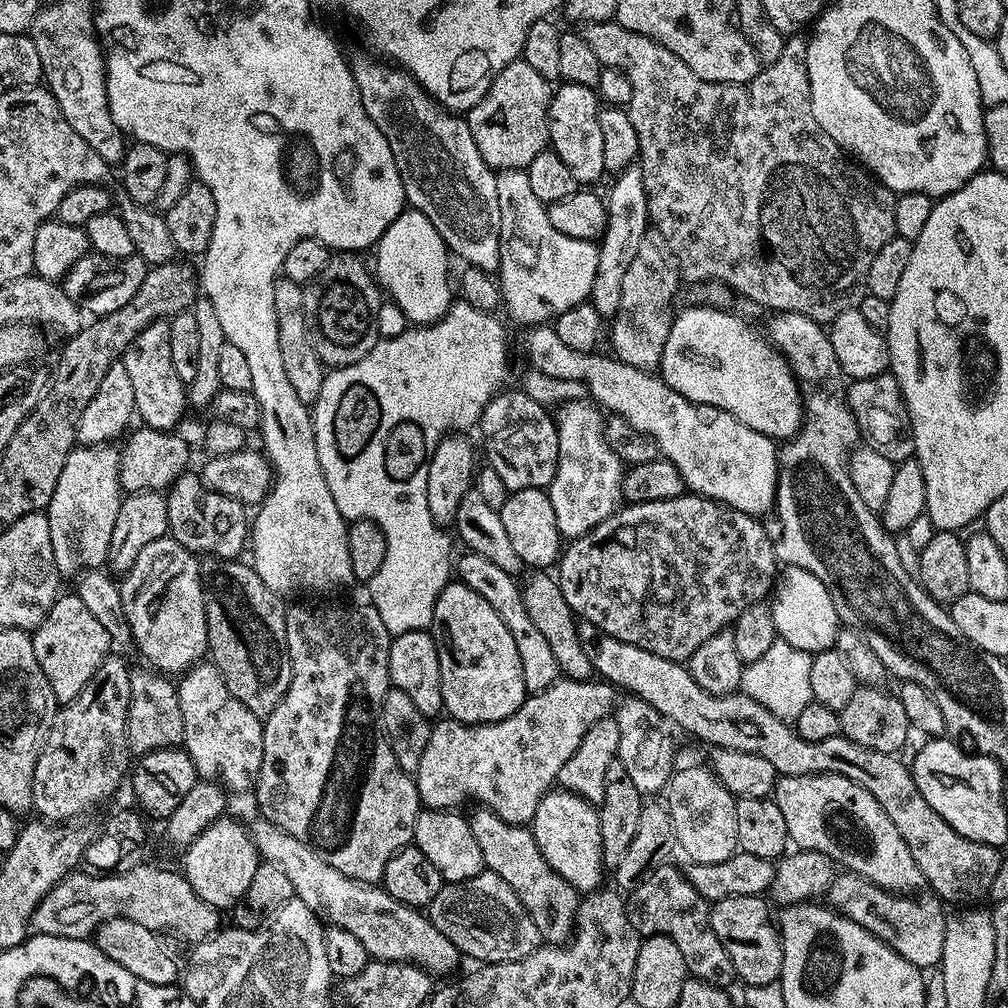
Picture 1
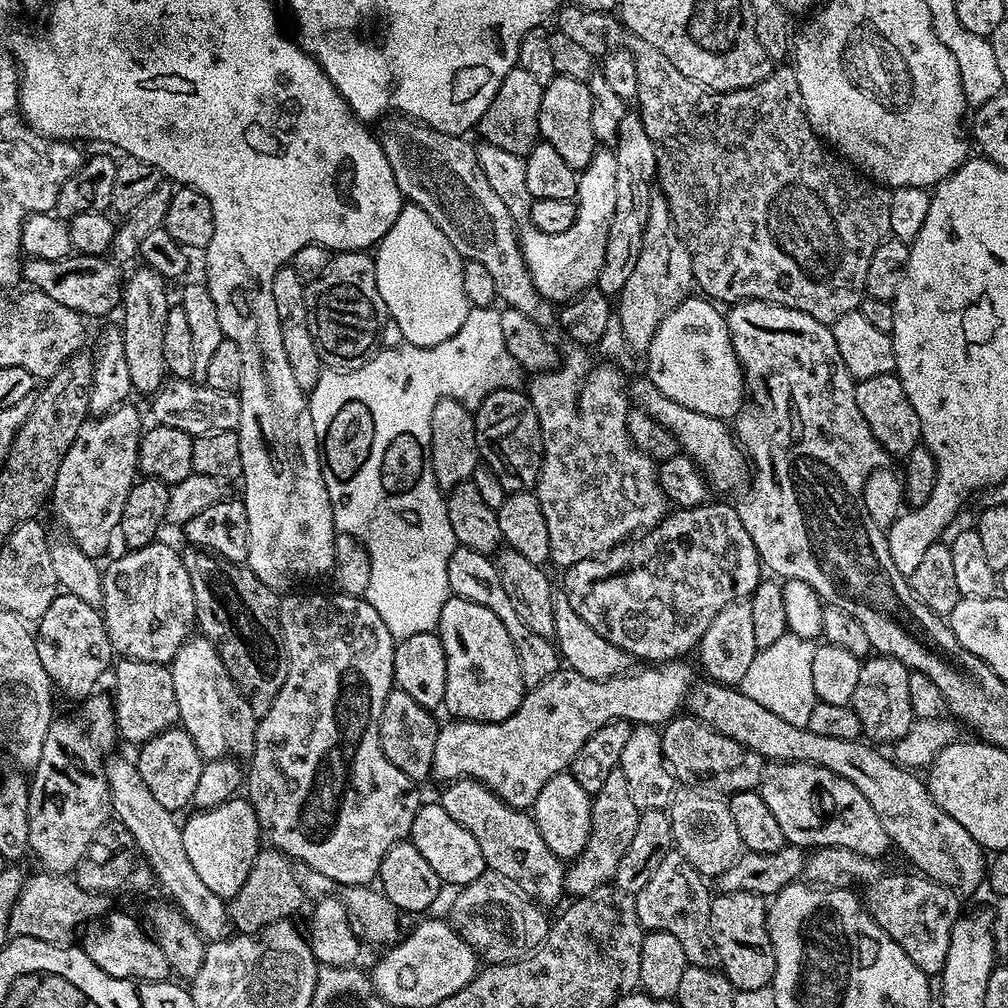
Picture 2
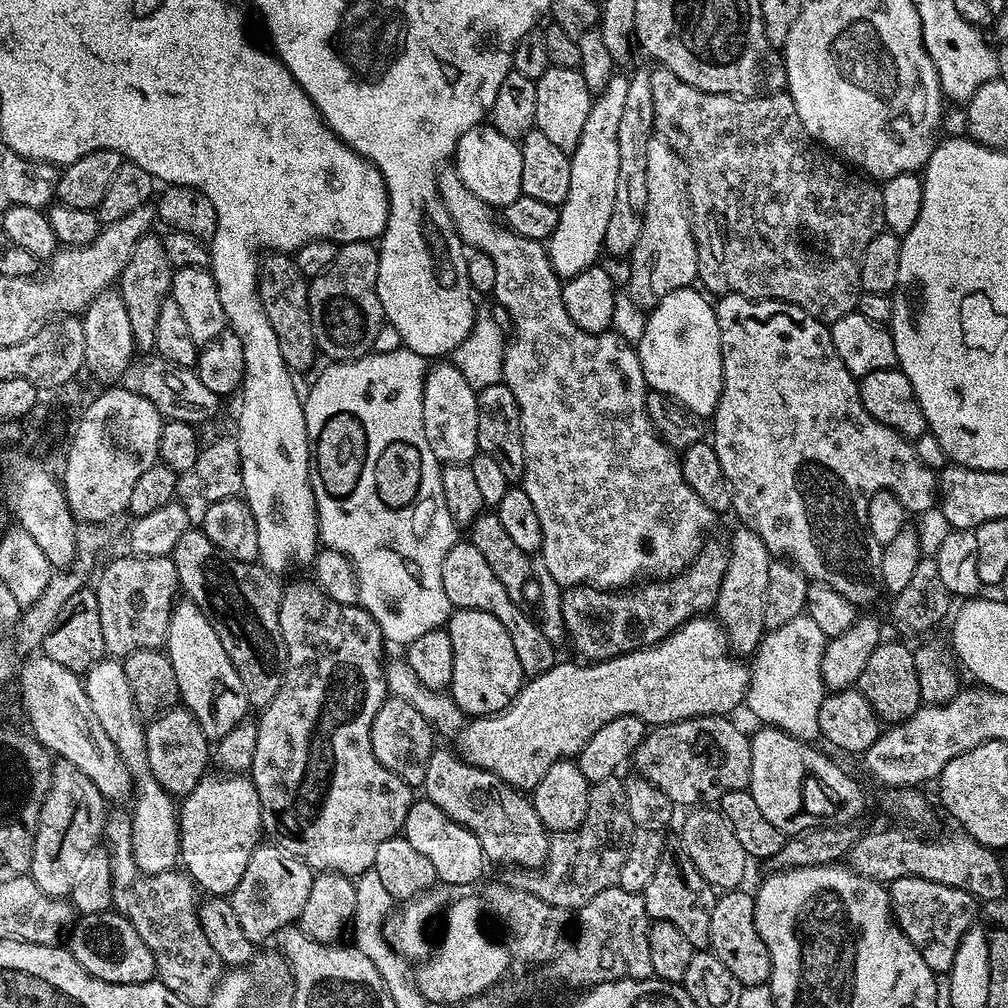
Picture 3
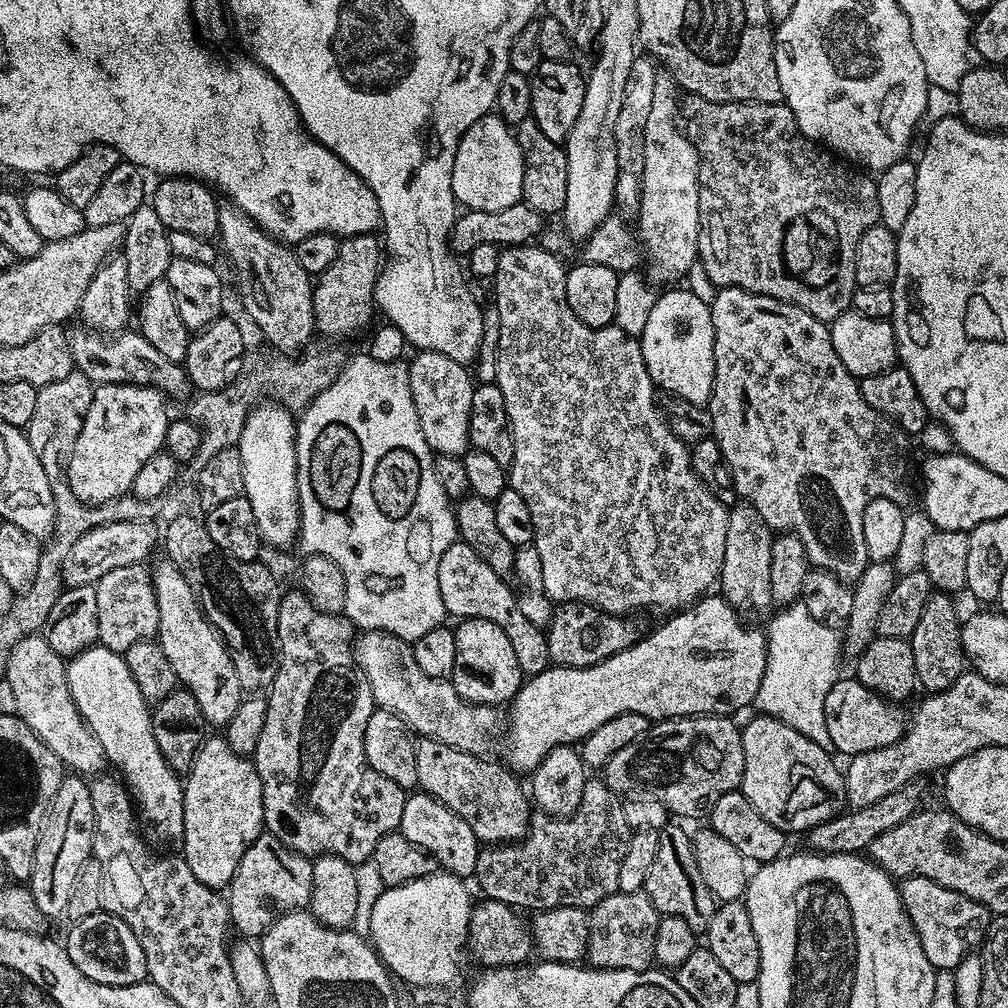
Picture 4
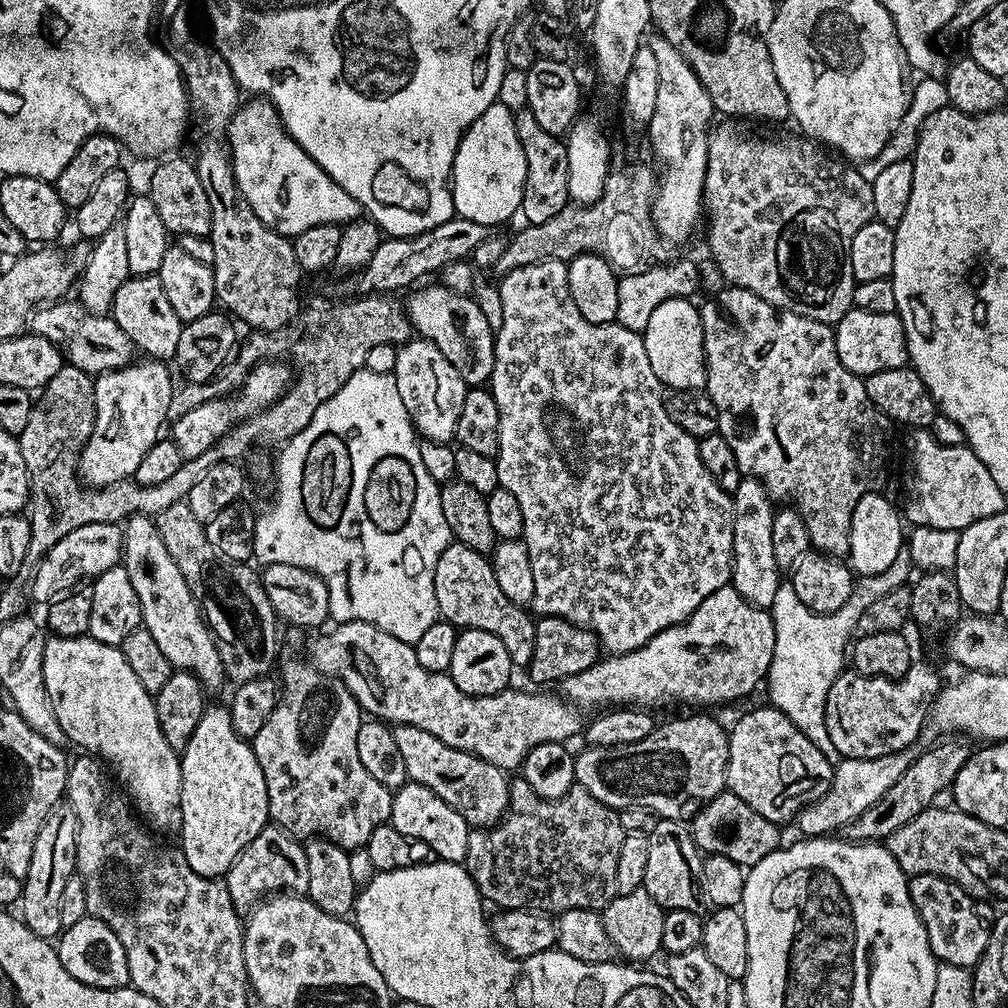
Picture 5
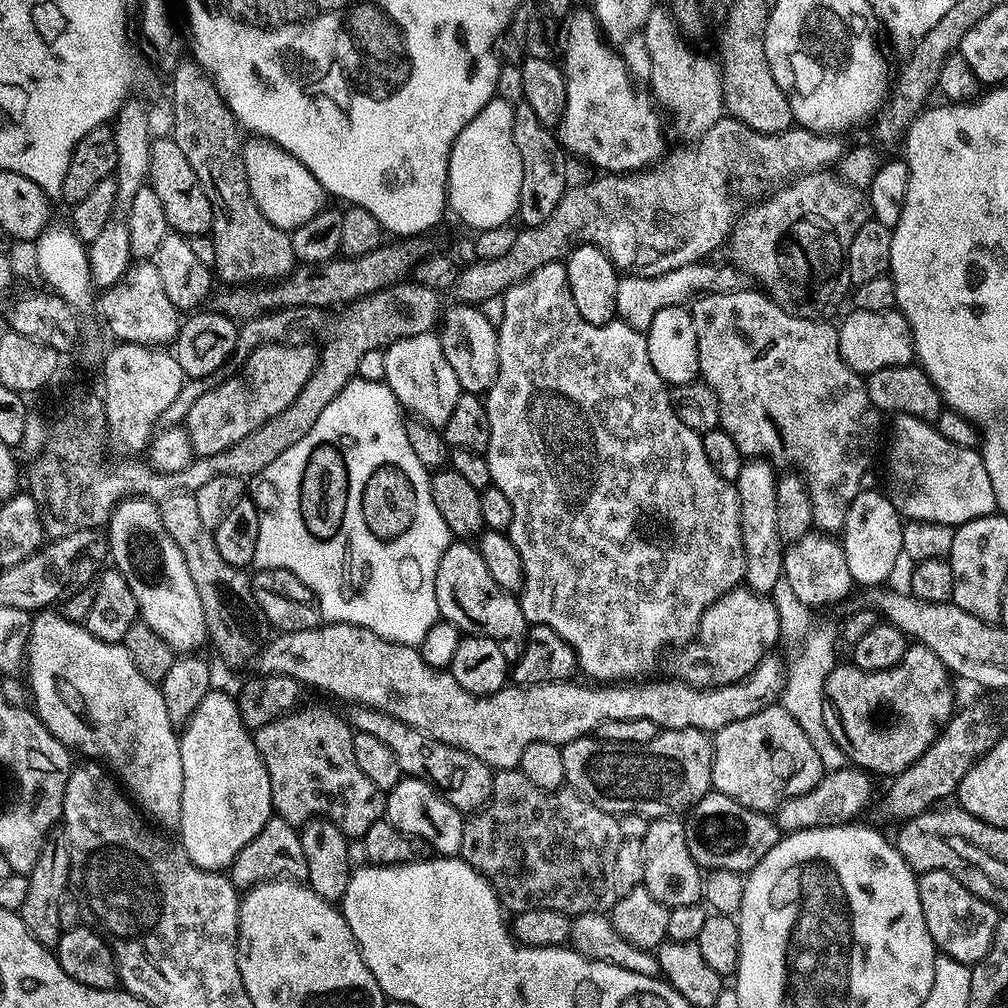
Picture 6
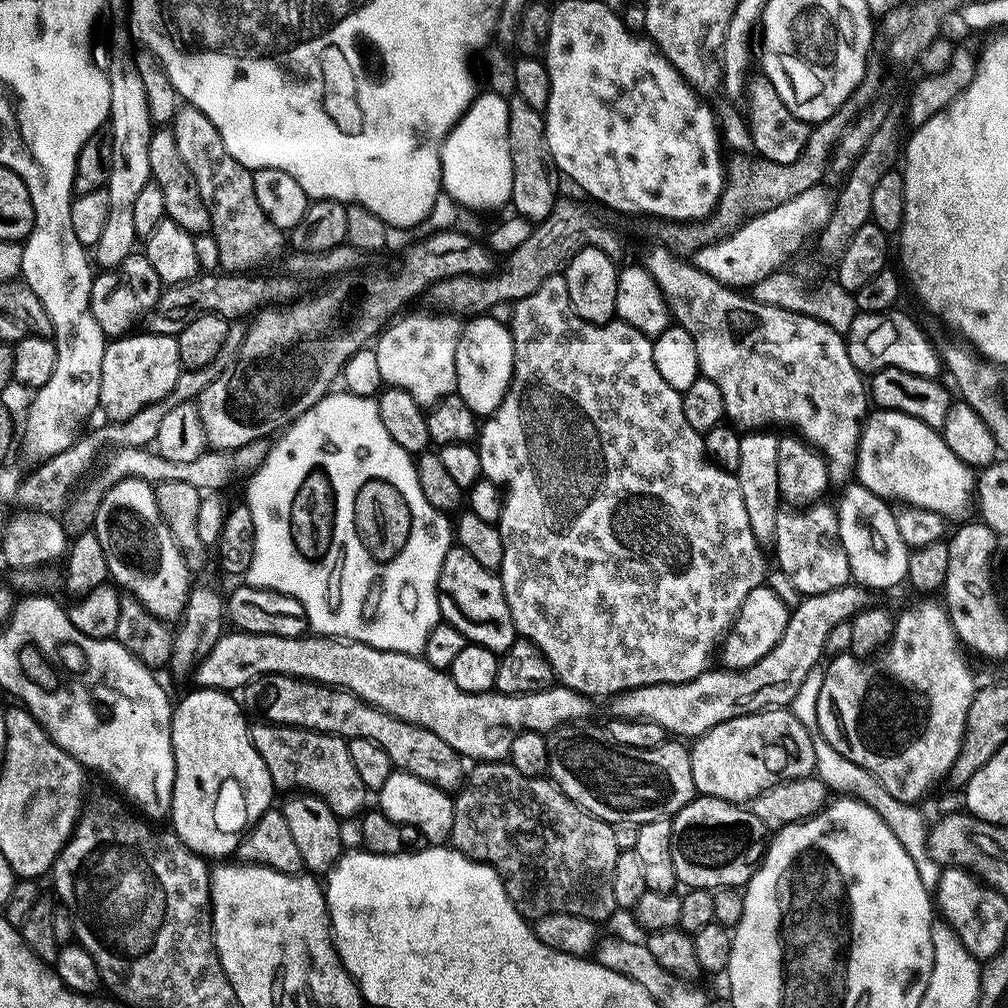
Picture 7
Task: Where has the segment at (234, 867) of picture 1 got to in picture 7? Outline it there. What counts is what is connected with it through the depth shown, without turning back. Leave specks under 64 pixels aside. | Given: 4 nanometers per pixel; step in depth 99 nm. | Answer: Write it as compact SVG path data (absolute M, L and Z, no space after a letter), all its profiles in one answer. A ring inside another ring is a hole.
M197 687L196 692L184 696L175 705L172 713L172 749L174 750L174 794L170 813L171 831L197 856L228 858L235 853L244 833L252 823L273 807L274 789L270 770L262 762L262 754L254 750L250 720L235 695L218 688Z

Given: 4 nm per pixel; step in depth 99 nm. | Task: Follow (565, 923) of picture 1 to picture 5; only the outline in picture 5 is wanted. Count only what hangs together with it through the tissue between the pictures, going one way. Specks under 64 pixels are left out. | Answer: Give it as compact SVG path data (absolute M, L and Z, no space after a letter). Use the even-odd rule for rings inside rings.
M398 724L392 728L392 733L394 740L398 742L398 750L402 750L402 762L406 762L406 774L411 783L421 784L434 790L434 794L438 794L438 798L442 798L442 802L446 802L454 810L458 810L458 814L462 814L462 818L472 828L490 828L493 824L500 823L500 819L508 811L510 780L509 777L504 777L507 776L505 769L478 758L472 752L463 752L454 746L446 746L446 742L442 742L442 738L434 738L434 734L426 734L426 730L418 730L418 726Z

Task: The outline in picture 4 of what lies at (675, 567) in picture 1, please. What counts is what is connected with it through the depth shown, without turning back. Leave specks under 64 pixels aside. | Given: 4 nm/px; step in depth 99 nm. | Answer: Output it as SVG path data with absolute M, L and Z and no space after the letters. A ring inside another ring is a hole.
M564 602L553 611L552 621L548 623L546 635L548 637L548 659L553 665L565 668L589 668L622 650L626 650L636 643L638 633L631 624L631 619L624 616L614 616L610 612L604 612L595 608L593 604L581 604L579 602Z

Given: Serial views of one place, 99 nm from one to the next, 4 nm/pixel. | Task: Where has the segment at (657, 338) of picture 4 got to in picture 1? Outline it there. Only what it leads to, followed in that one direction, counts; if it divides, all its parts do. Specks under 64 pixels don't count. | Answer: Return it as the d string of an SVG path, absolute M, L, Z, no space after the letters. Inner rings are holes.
M691 306L672 321L659 375L682 398L726 410L754 430L784 442L804 423L804 397L786 357L732 310Z

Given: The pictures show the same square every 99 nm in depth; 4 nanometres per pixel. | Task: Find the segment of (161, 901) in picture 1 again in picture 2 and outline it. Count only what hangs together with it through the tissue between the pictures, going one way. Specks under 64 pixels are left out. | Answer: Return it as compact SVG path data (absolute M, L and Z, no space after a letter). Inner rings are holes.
M43 870L37 876L29 875L10 910L8 931L13 937L25 936L47 944L68 946L89 920L109 911L109 897L98 892L87 892L68 874L53 874Z

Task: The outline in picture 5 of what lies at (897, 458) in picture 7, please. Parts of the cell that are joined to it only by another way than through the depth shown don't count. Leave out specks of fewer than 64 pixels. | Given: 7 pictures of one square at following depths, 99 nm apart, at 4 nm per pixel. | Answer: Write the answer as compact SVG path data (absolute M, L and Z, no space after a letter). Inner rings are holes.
M928 430L913 431L911 436L912 477L902 503L902 512L909 525L960 532L982 518L1005 511L1006 494L971 448L939 444Z

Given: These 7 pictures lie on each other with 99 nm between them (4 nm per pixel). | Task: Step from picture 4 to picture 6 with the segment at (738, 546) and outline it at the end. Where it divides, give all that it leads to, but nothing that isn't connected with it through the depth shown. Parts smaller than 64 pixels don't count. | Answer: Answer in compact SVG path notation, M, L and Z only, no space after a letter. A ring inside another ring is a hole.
M752 458L742 466L742 474L734 482L740 496L742 546L746 558L744 584L754 592L770 594L784 574L785 545L778 534L778 509L774 503L777 469L767 459Z

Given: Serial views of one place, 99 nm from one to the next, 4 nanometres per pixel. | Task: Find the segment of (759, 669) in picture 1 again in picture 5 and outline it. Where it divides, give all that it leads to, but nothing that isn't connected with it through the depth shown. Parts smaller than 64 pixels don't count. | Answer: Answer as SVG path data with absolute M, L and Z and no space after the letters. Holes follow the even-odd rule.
M781 582L778 594L770 609L774 622L774 658L766 677L766 689L771 707L782 710L826 759L835 761L838 753L834 742L830 742L830 730L826 730L826 698L830 686L846 668L846 653L854 636L856 619L860 608L849 602L834 614L818 614L801 602L794 594L790 582Z

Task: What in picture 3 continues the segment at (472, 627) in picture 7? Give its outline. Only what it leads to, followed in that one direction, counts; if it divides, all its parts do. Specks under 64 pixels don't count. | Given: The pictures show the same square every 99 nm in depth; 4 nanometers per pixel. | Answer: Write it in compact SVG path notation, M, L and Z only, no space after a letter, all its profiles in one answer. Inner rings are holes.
M457 542L450 550L450 554L446 554L442 562L442 590L446 590L448 604L453 609L477 608L486 614L494 614L494 618L498 618L498 622L506 626L506 634L510 634L510 642L514 642L514 654L518 654L518 662L525 677L546 674L546 670L550 670L558 663L557 645L552 644L550 638L542 634L539 623L533 617L531 620L520 609L521 605L512 600L510 594L506 594L502 582L498 582L494 570L490 570L486 558L482 558L478 546L471 542Z

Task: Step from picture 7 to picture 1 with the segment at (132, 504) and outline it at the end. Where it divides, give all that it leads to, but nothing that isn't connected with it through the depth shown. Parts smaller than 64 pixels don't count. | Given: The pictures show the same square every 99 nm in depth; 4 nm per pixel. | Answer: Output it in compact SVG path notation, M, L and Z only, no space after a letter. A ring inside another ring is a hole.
M201 662L179 677L183 749L194 762L197 777L215 780L229 793L244 792L255 785L262 766L264 725L226 686L222 674L211 662Z

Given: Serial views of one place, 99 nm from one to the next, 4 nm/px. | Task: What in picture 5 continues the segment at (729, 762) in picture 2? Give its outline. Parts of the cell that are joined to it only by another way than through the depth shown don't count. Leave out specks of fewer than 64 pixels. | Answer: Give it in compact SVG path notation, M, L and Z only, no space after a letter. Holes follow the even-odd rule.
M708 716L663 721L642 742L583 751L575 753L576 784L617 810L646 808L665 820L688 822L728 783L728 732Z

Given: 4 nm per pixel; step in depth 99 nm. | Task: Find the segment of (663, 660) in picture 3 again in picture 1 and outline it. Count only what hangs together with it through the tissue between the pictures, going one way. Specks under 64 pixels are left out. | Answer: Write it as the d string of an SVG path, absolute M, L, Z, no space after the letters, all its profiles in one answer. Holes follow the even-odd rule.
M561 678L557 680L554 686L550 686L545 692L537 692L529 695L527 699L525 699L522 707L518 709L513 716L507 716L505 720L500 720L496 724L462 724L459 720L453 720L451 718L444 718L439 722L433 723L430 742L426 744L426 754L422 754L422 762L414 774L421 805L427 806L428 808L456 810L461 807L459 804L464 804L467 800L476 800L472 802L490 809L494 814L498 814L498 818L502 818L506 822L525 826L531 825L534 814L538 810L538 802L542 802L544 795L556 784L556 775L558 774L558 770L562 770L562 766L566 766L566 758L570 758L570 754L574 754L574 750L578 750L582 738L590 730L590 726L594 726L594 722L598 722L604 716L613 715L614 705L617 703L617 700L617 689L613 688L612 685L607 682Z

